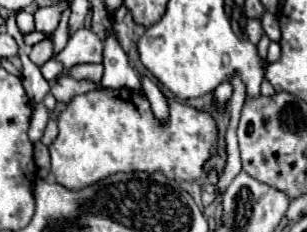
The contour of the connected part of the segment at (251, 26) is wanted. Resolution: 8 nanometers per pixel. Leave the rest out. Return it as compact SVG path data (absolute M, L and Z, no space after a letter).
M247 19L245 31L247 31L247 39L249 39L251 43L255 43L255 45L257 45L257 41L259 41L259 39L261 39L261 35L263 35L261 19Z

